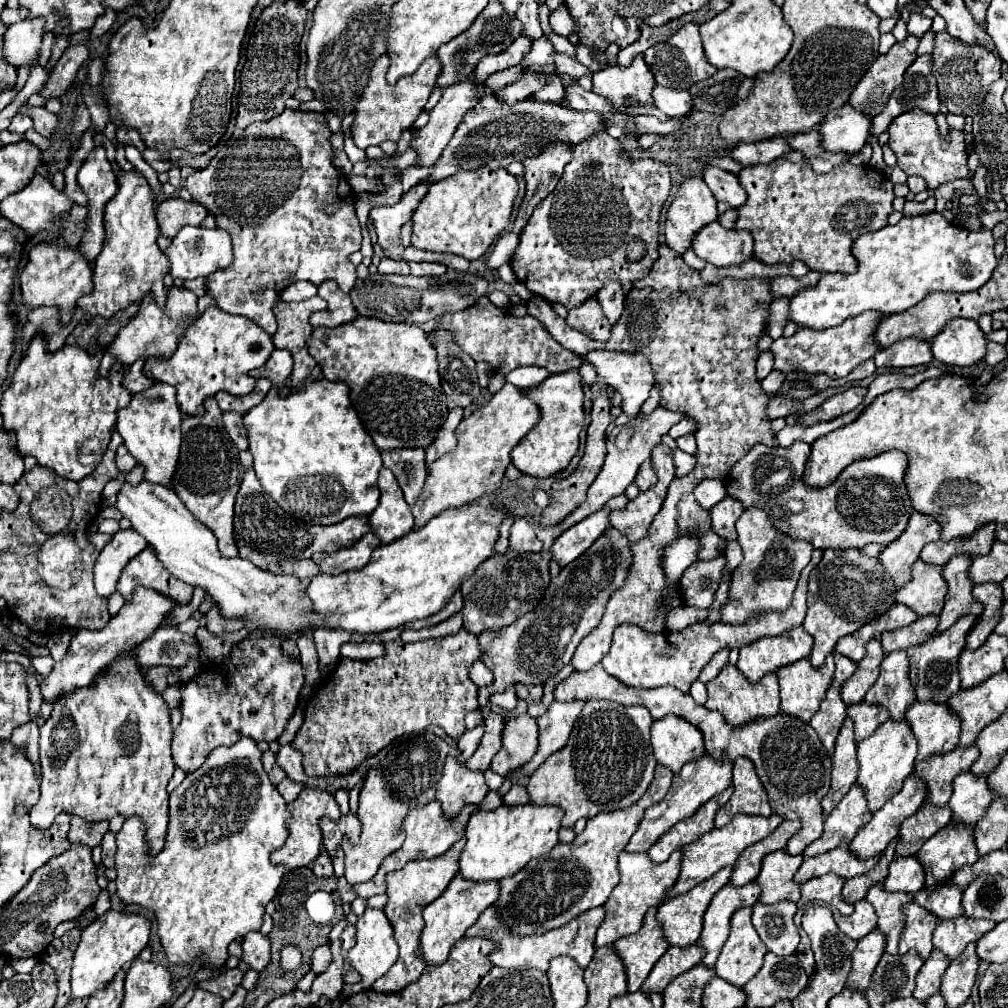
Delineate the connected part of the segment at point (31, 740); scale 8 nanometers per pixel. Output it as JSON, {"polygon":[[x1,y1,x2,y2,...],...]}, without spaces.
{"polygon":[[29,721,17,727,9,739,17,749,25,749,29,761,33,761,36,777,41,779,41,766,39,762,39,727,35,721]]}

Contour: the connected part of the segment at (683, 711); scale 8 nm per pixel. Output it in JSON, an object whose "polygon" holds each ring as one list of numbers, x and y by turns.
{"polygon":[[595,665,593,669,589,669,585,673,575,671,573,675,569,675,563,683,557,685,555,699,557,701,607,699,607,701,615,701,621,705,643,705,649,709,653,719,661,719,661,717,673,713,681,719,689,721,691,725,695,725,703,733,705,749,715,759,719,759,725,749,727,749,725,753,729,755,731,761,735,761,741,755,749,757,757,769,757,775,759,775,763,787,767,789,769,805,771,805,773,813,781,815,783,819,799,819,803,823,801,831,797,835,793,835,793,839,785,847,785,851,789,855,803,853,815,839,821,837,823,823,825,823,821,799,829,791,831,755,825,751,821,739,817,737,815,729,809,723,805,723,797,717,789,717,787,713,779,713,775,717,757,717,757,719,749,721,749,725,737,725,737,729,733,729,733,725,723,721,721,713,709,711,703,705,697,705,691,695,685,695,679,689,673,689,671,685,657,687,657,689,633,689,629,685,621,685,621,681,617,681,615,677,605,673,605,669,601,665]]}

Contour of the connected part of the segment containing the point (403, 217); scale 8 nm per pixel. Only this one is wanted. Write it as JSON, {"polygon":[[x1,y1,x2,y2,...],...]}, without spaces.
{"polygon":[[415,185,409,193,401,197,401,201,393,207,375,207,371,209,371,219,375,221,375,229,379,235,379,245,387,259,401,261,403,259,403,243,401,243,401,227,411,219,415,207,421,197,427,193,427,185]]}

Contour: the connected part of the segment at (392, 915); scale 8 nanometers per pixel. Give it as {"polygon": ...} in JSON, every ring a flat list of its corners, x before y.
{"polygon":[[465,837,463,841,457,841,457,845,453,845,447,853,443,853,441,857,435,859,423,859,423,861,409,861,401,871,393,871,387,875,387,905,385,905,385,913,395,929,395,941,399,945,399,959,397,963,381,977,373,983,375,991,381,993,393,993,393,991,403,991,407,985,411,985,413,981,417,981,423,973,425,959,421,957,421,947,419,947,419,937,421,937,421,929,425,927,423,921,423,909,433,903,443,889,451,883,451,879,457,875,459,871,459,855,461,849,465,847]]}

